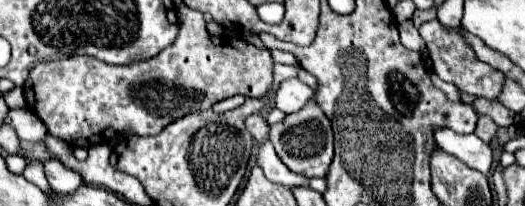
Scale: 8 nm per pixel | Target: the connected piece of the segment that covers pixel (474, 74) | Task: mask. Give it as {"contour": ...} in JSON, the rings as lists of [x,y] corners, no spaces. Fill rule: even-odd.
{"contour":[[[438,20],[424,22],[418,28],[418,32],[428,46],[428,52],[430,52],[430,58],[432,58],[432,68],[442,80],[456,84],[464,92],[470,92],[470,94],[476,94],[476,96],[488,96],[490,100],[496,100],[496,96],[500,94],[500,88],[504,84],[504,74],[496,72],[496,70],[492,70],[492,66],[480,62],[476,58],[476,54],[472,52],[472,48],[468,48],[464,44],[464,38],[460,36],[460,32],[450,32],[446,28],[442,28]]]}

